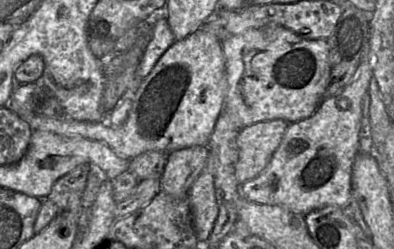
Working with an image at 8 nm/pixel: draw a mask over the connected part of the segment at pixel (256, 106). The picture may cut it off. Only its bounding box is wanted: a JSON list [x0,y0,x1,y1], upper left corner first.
[222,22,332,127]

